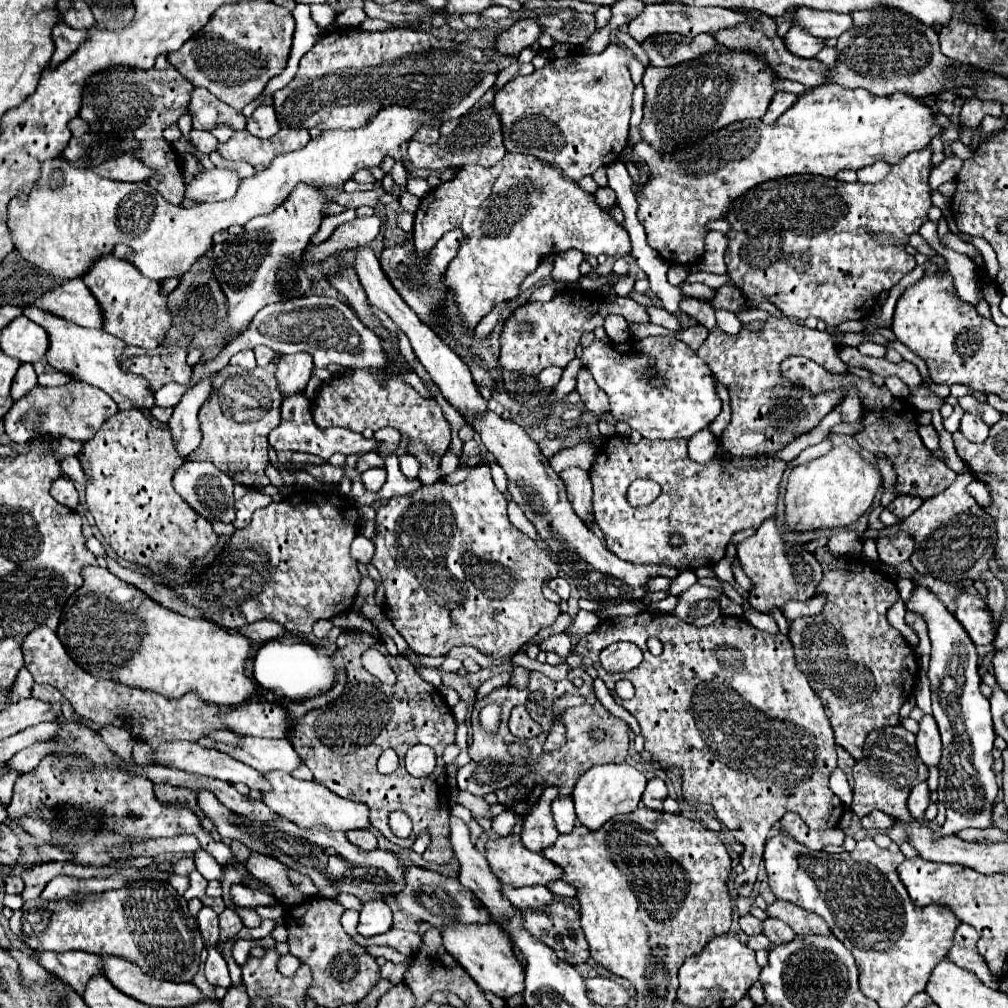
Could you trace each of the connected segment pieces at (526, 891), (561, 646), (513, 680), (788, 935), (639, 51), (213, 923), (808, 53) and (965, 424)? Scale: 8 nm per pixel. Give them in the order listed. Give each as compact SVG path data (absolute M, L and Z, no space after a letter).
M505 884L503 894L505 894L505 898L511 900L513 906L523 908L523 910L535 910L535 912L549 906L555 900L555 896L549 892L549 888L543 888L543 886L511 888L509 884Z
M555 634L555 636L547 638L547 640L543 640L539 644L539 648L543 652L555 652L555 654L567 658L569 652L571 652L571 642L569 642L569 636L567 634Z
M519 666L519 668L515 668L515 670L513 670L513 674L511 674L511 678L509 678L507 686L525 688L525 684L527 684L527 682L529 682L529 670L527 670L527 668L523 668L523 666Z
M767 918L763 920L763 934L773 942L773 944L787 944L789 940L795 938L795 932L783 924L781 920L775 918Z
M618 31L616 36L619 38L619 42L625 42L625 44L633 50L633 54L635 54L635 56L637 56L645 66L647 66L647 54L643 52L643 48L641 48L641 46L639 46L639 44L629 36L629 34L623 34L622 31Z
M203 906L199 916L197 916L197 922L199 922L201 936L205 940L205 946L217 946L217 942L219 942L219 918L217 918L215 910L209 906Z
M791 26L791 30L783 38L783 42L785 42L787 50L791 50L791 54L795 54L799 58L815 58L817 52L825 46L825 40L819 40L819 38L803 32L803 28L799 28L799 26Z
M965 414L961 418L961 426L959 426L959 432L971 440L971 442L983 442L987 436L989 436L989 426L979 420L979 416L975 414Z

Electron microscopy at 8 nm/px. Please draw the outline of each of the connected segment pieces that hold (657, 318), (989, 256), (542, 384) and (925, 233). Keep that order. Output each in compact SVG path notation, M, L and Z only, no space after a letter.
M651 306L651 308L647 308L647 310L649 310L649 318L651 318L653 324L665 326L665 328L669 328L669 330L679 330L679 328L681 328L679 320L677 320L673 314L669 314L665 308L655 308L655 306Z
M972 237L971 240L968 240L967 242L973 244L980 251L983 256L987 273L991 276L993 284L995 284L996 275L999 270L999 264L995 251L991 245L981 237Z
M551 366L551 368L545 368L539 376L537 376L537 386L539 390L547 390L547 388L553 388L559 378L561 378L561 372L563 368L557 368L557 366Z
M927 220L923 226L921 226L921 230L919 230L919 234L929 242L929 246L931 248L935 248L937 252L941 252L941 242L939 242L939 236L937 236L937 222L931 222L931 220Z

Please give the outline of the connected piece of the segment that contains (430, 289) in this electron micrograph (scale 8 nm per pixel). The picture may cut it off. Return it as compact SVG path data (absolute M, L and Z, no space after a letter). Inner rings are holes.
M451 230L447 232L439 242L437 246L431 250L431 256L425 260L421 256L417 256L415 252L415 246L411 240L405 242L405 246L395 246L395 248L387 248L383 250L383 256L381 256L381 268L383 272L387 274L389 282L395 286L395 290L401 294L401 298L417 312L417 316L427 322L427 326L435 328L433 320L441 320L441 300L443 300L443 294L445 294L445 284L443 284L443 274L449 266L449 262L457 256L457 250L461 246L461 242L465 240L465 234L461 230Z

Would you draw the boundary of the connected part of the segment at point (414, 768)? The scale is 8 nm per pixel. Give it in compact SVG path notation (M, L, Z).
M413 746L405 754L405 768L411 776L421 778L435 770L435 752L427 746Z

